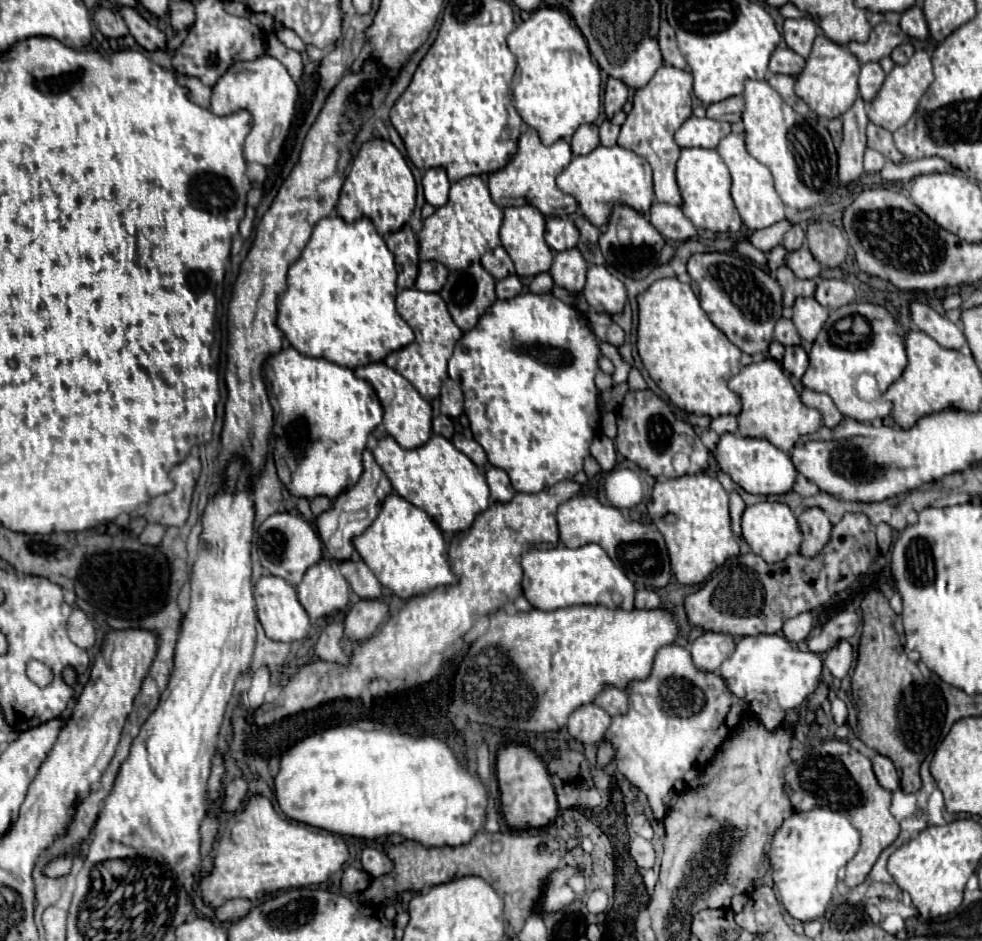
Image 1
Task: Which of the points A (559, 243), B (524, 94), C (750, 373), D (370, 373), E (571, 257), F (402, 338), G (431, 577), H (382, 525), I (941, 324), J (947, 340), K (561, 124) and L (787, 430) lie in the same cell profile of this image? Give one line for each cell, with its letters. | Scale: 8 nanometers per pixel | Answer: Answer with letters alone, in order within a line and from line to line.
A
B K
C L
D
E
F
G H
I J

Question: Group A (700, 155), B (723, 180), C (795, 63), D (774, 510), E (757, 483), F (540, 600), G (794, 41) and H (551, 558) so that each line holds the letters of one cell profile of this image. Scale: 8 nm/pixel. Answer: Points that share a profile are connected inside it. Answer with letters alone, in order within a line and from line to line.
A B
C
D
E
F H
G

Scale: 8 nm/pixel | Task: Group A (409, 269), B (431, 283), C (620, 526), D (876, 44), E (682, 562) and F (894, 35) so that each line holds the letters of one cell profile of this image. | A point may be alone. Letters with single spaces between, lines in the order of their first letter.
A
B
C
D F
E

